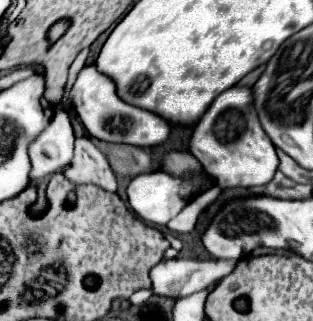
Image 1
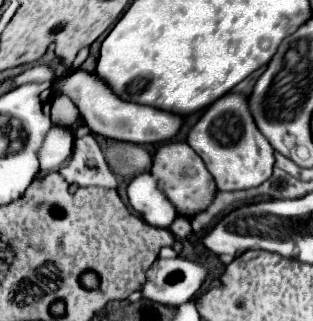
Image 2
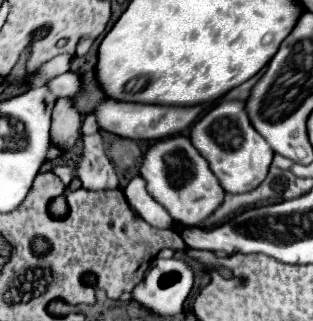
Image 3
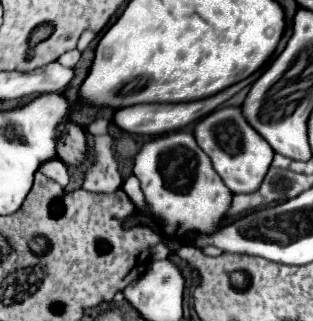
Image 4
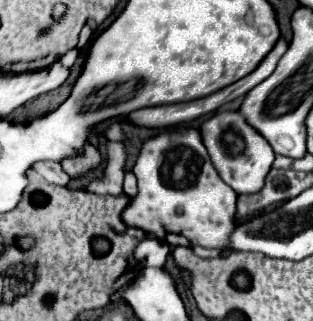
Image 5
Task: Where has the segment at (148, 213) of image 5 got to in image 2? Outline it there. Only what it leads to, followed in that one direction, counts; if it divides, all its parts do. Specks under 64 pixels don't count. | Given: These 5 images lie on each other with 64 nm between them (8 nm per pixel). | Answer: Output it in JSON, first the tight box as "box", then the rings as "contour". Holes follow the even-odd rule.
{"box":[150,142,216,216],"contour":[[[172,142],[160,146],[154,154],[150,172],[162,180],[168,198],[178,206],[178,214],[196,216],[198,212],[206,210],[216,196],[216,184],[212,180],[212,174],[206,170],[200,156],[196,156],[196,152],[186,142]]]}

